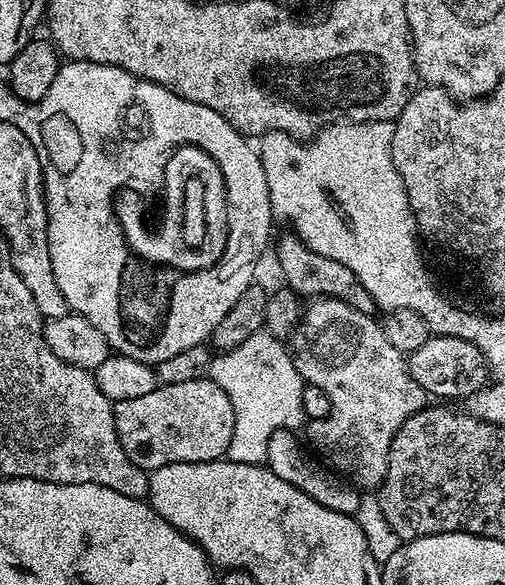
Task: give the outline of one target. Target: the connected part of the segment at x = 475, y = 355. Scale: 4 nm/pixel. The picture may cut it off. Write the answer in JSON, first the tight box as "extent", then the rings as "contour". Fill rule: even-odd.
{"extent":[406,335,488,400],"contour":[[[433,335],[416,352],[406,358],[406,367],[410,378],[424,388],[427,396],[434,400],[464,400],[482,389],[488,382],[488,367],[486,358],[468,340],[460,340],[456,336]]]}

